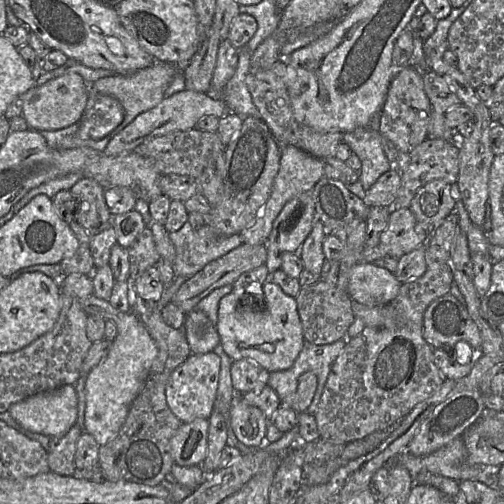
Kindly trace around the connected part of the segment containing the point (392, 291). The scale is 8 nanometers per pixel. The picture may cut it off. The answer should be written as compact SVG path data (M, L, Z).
M359 263L350 270L347 292L360 304L382 306L397 297L401 286L389 270L373 263Z

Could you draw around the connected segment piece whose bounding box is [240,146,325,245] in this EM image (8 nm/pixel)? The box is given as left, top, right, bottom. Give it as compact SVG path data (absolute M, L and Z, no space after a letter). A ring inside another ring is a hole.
M282 146L279 170L274 179L270 196L259 211L254 223L240 234L242 243L266 245L273 223L285 204L301 193L311 192L316 183L323 177L325 177L323 160L317 159L294 146Z

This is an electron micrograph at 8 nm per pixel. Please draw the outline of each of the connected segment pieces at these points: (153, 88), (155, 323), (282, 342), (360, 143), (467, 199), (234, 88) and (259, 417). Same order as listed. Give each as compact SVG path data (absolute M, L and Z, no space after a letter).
M155 62L152 66L129 74L114 74L89 84L90 91L116 98L124 109L124 119L109 135L114 135L131 123L139 114L157 106L165 98L165 90L174 76L183 71L187 64Z
M130 291L129 305L154 340L158 355L150 368L144 387L132 402L119 433L99 448L99 465L105 471L107 481L128 481L156 486L170 474L174 465L170 440L182 424L167 404L166 385L172 372L186 361L191 351L183 330L175 329L164 322L156 302L145 301Z
M270 279L263 285L263 301L245 298L243 292L234 290L219 303L216 329L224 351L232 361L248 359L268 372L291 368L305 342L296 298L284 293Z
M382 111L375 114L371 122L354 131L343 133L346 143L361 162L359 181L364 190L368 190L377 179L391 169L382 147L379 125Z
M440 54L427 56L427 68L444 78L459 98L460 104L467 106L474 116L474 129L466 139L459 139L459 174L455 185L458 200L468 212L471 222L477 227L484 224L485 206L488 200L489 174L495 157L490 144L490 129L493 125L487 103L482 102L475 89L469 84L457 67L447 64Z
M247 47L238 50L238 64L232 78L223 91L223 100L229 111L241 117L258 117L260 113L252 101L246 85L246 76L250 72L250 59L252 52Z
M236 394L230 409L230 423L236 438L245 446L258 449L265 443L269 423L264 413Z

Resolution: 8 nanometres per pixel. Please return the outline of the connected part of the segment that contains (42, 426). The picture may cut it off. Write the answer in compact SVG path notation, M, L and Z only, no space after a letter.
M75 385L34 394L12 404L8 412L26 430L48 437L63 436L77 421L78 396Z

